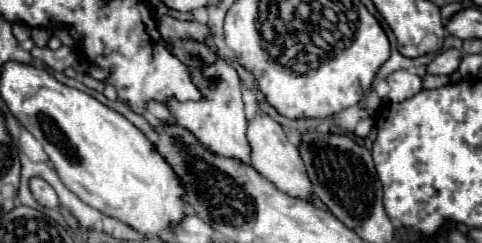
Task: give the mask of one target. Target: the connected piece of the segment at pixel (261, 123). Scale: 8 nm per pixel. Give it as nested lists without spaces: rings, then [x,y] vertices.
[[[256,115],[252,121],[248,121],[248,129],[246,129],[246,139],[250,145],[250,159],[252,159],[252,167],[266,177],[268,181],[272,181],[278,189],[286,191],[292,197],[298,199],[310,199],[312,195],[312,185],[306,177],[306,167],[304,161],[298,153],[298,149],[286,139],[282,125],[278,125],[272,117],[268,115]]]

